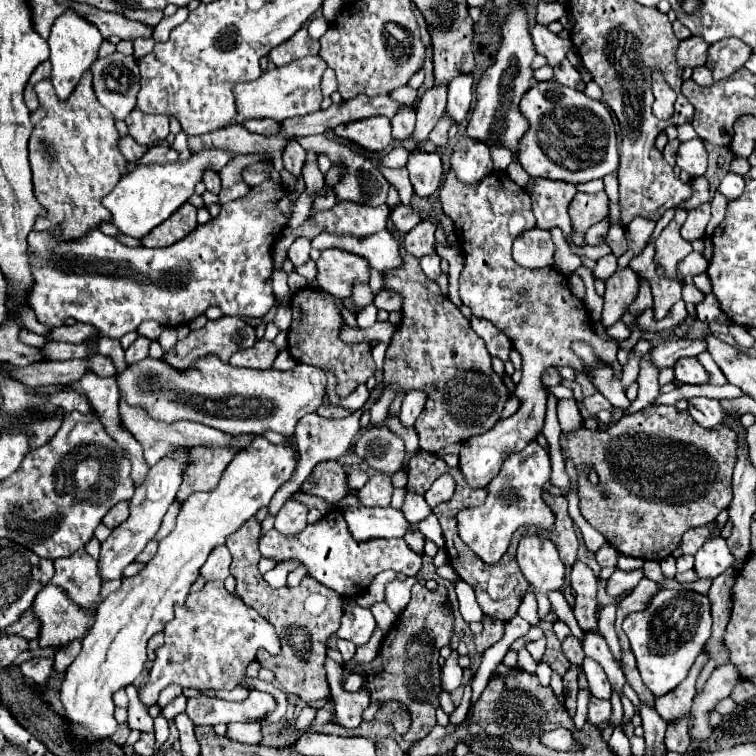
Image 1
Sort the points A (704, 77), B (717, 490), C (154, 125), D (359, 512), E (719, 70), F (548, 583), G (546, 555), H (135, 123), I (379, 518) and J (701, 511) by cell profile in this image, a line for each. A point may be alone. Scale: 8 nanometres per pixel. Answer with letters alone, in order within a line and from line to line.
A
B J
C H
D I
E
F G

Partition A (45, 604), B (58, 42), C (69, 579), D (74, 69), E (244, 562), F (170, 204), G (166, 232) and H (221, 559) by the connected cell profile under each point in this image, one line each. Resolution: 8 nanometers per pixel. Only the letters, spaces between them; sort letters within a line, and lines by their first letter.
A
B D
C
E
F
G
H

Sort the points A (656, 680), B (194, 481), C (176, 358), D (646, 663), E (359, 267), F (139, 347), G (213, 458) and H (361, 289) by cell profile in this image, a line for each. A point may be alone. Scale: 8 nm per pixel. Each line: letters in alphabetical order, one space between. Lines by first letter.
A D
B G
C
E
F
H

